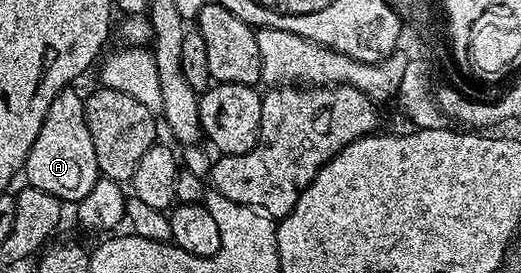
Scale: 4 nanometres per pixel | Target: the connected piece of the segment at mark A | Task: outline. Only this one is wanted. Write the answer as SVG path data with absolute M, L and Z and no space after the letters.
M69 88L54 96L54 104L50 104L46 120L42 120L42 128L26 156L22 171L23 177L28 177L27 185L50 192L50 196L64 204L80 202L102 177L94 156L94 140L90 140L90 128L86 128L85 95L74 91Z

